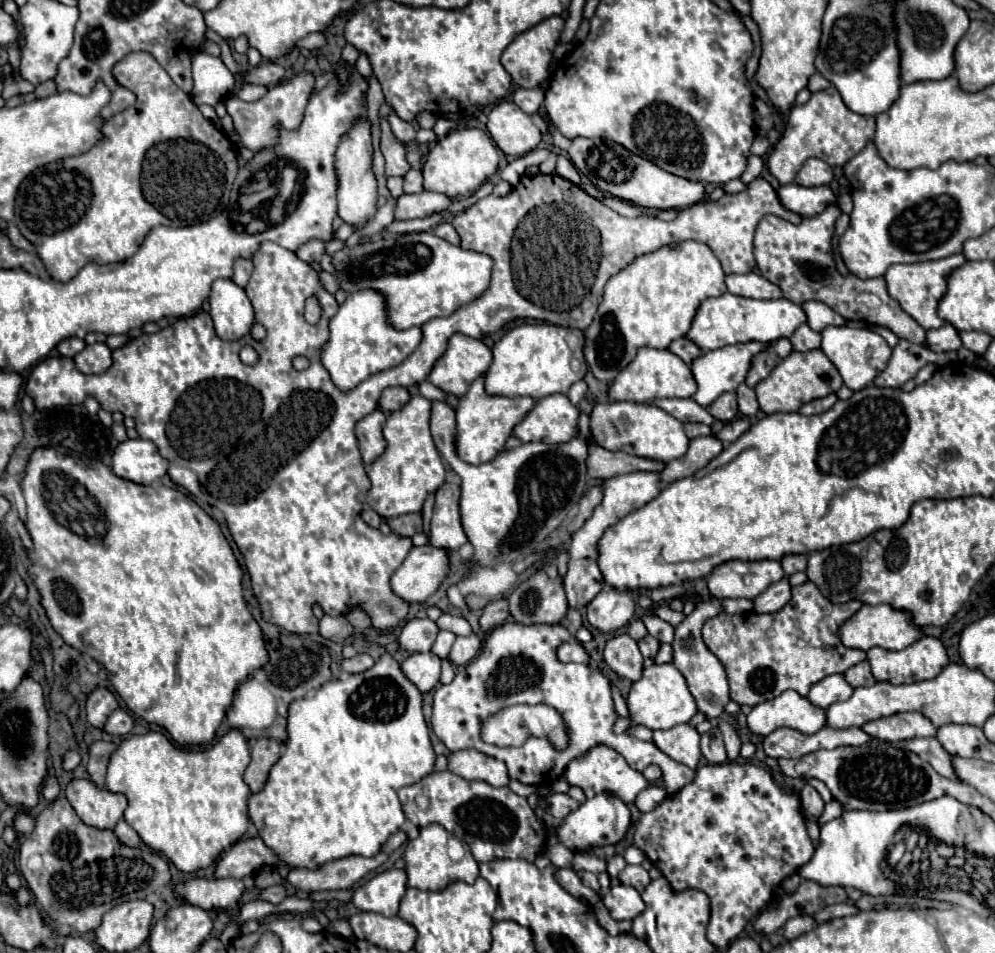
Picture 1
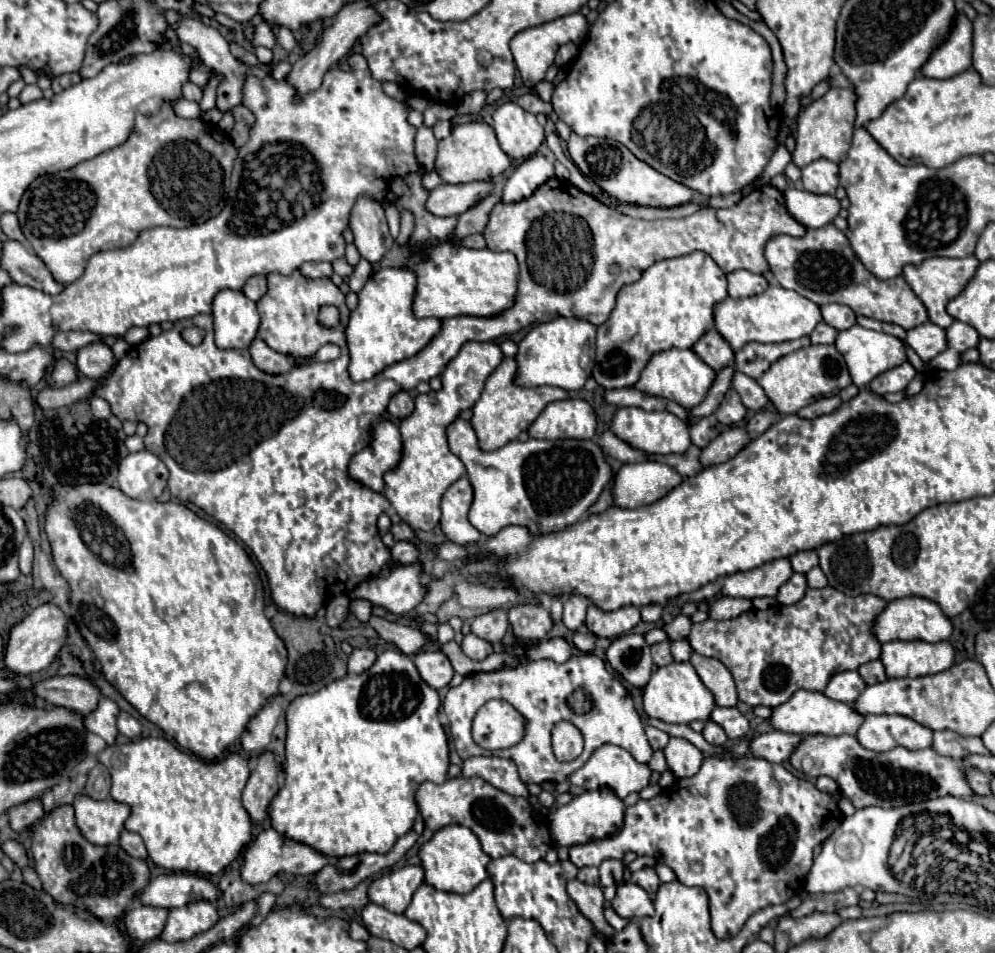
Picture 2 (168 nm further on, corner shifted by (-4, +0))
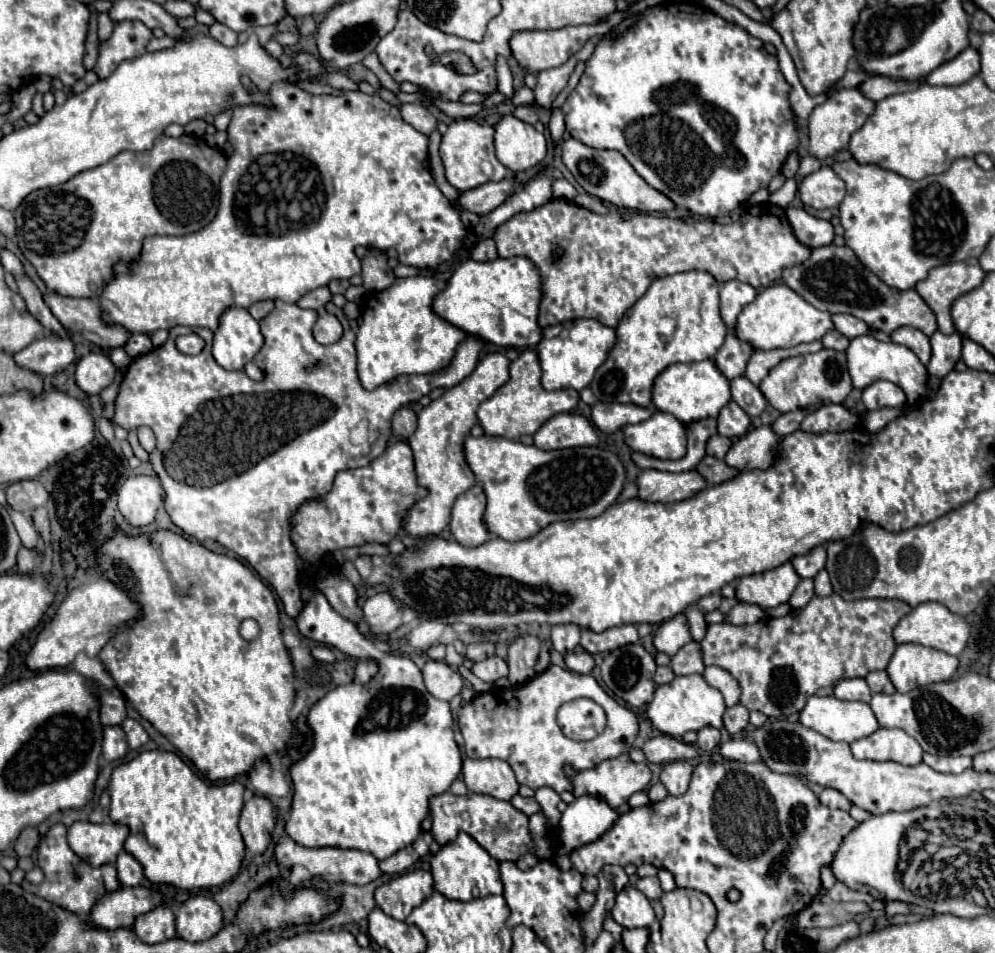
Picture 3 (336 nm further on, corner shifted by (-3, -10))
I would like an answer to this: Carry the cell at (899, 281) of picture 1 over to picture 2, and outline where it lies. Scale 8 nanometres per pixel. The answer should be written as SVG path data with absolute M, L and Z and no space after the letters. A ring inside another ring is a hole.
M967 256L967 258L927 258L921 264L903 266L903 278L911 286L911 290L917 294L917 298L923 302L923 306L927 308L929 320L933 324L941 326L941 328L949 328L953 324L953 318L945 312L945 306L947 306L949 300L953 300L965 288L965 284L975 274L977 266L979 266L979 260L975 260L975 256Z

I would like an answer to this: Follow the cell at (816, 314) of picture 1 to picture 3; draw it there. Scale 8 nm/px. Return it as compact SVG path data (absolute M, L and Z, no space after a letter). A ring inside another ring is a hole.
M834 314L832 318L834 318L834 328L838 332L846 334L848 338L856 338L856 336L870 334L870 326L864 320L852 316L852 314Z

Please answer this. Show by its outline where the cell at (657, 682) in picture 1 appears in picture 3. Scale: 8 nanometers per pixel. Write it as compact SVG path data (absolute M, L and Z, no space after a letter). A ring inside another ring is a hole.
M690 674L690 676L676 676L674 682L666 686L658 686L654 692L654 700L648 704L648 718L650 722L664 734L680 738L684 732L694 730L698 732L704 726L722 728L722 716L726 712L726 704L722 694L706 684L702 674Z

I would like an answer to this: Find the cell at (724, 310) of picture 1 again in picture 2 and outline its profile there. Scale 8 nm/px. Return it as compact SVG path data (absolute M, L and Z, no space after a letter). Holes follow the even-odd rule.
M769 284L767 292L753 298L725 298L715 304L713 310L713 326L727 340L733 352L739 352L749 342L787 342L809 336L823 320L817 304L793 290L779 288L779 284Z

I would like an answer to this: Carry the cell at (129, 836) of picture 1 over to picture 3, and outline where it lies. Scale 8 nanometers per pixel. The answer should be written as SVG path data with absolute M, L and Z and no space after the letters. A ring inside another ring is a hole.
M124 850L118 854L116 870L118 870L118 880L122 886L140 886L140 882L144 880L144 872L142 872L140 862Z

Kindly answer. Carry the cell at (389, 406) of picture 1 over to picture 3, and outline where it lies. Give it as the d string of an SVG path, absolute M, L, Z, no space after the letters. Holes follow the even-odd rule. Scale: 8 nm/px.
M400 408L394 418L392 418L392 432L396 436L402 436L402 438L408 438L412 436L416 430L416 414L412 408Z

